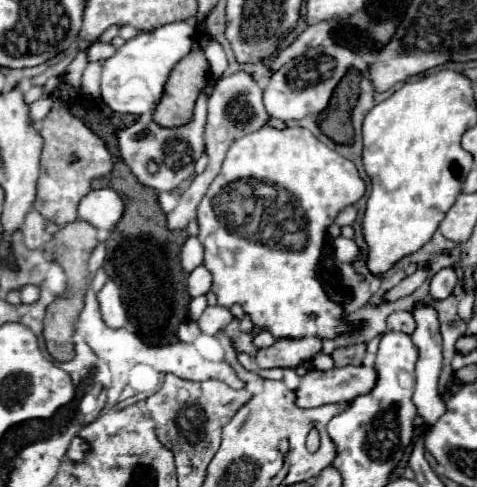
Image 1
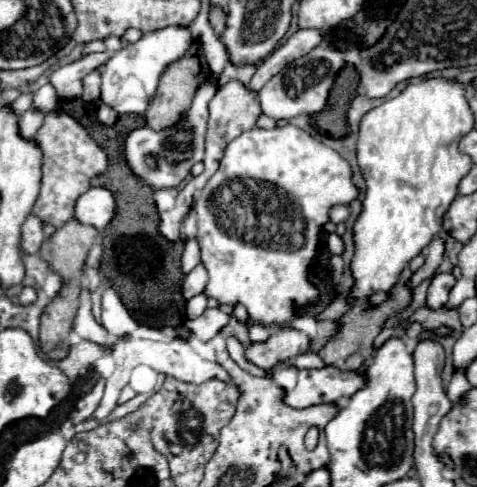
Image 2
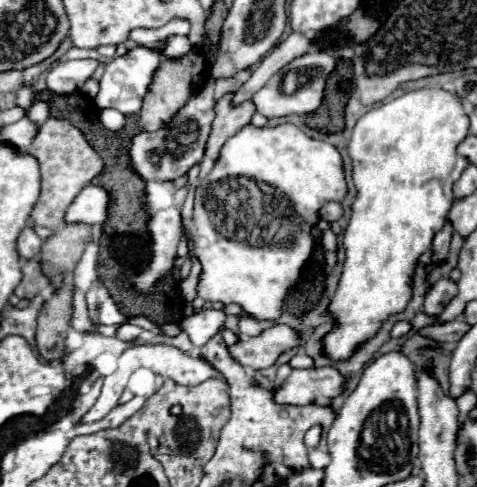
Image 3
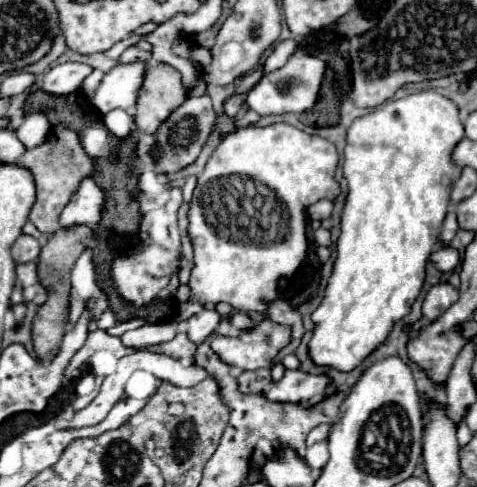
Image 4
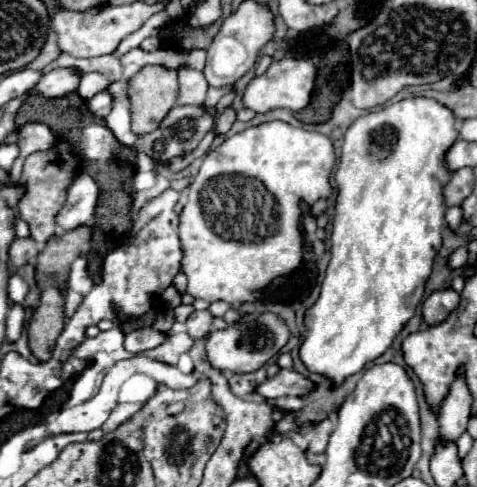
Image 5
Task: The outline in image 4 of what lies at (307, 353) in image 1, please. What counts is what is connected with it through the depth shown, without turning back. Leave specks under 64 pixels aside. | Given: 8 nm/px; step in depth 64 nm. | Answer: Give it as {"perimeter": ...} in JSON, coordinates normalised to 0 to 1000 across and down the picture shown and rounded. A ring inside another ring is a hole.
{"perimeter":[[[553,657],[532,669],[524,682],[503,690],[470,694],[453,690],[444,698],[444,719],[482,752],[503,760],[541,760],[566,756],[579,727],[604,710],[612,698],[608,674]]]}

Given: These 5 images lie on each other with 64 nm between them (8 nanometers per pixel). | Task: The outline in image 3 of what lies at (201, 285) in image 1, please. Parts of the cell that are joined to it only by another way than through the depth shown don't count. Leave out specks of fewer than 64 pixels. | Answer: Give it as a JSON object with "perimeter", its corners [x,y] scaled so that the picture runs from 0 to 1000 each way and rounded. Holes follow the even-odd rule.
{"perimeter":[[[415,534],[403,538],[403,554],[398,554],[398,567],[386,571],[377,579],[377,604],[390,620],[403,620],[411,608],[415,608],[415,579],[419,579],[419,567],[423,567],[423,546]]]}

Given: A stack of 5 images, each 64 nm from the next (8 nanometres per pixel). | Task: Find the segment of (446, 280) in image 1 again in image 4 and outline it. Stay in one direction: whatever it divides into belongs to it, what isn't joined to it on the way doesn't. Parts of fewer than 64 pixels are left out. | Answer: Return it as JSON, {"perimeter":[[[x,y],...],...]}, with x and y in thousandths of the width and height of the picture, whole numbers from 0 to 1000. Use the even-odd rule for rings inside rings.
{"perimeter":[[[922,579],[901,591],[901,600],[889,612],[885,645],[893,657],[914,657],[943,624],[960,616],[960,595],[943,579]]]}

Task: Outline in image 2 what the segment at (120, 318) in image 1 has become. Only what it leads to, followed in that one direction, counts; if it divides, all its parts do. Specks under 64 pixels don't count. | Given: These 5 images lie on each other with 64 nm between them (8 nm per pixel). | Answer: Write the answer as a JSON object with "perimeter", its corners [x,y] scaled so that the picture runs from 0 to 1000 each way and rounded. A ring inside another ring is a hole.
{"perimeter":[[[235,589],[214,608],[214,665],[235,690],[262,690],[291,671]]]}

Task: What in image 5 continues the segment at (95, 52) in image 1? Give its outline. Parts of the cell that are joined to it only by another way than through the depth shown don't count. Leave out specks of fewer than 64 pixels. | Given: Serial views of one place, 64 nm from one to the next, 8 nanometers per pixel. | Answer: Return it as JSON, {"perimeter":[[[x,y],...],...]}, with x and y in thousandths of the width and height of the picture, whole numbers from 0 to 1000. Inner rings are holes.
{"perimeter":[[[155,136],[147,140],[113,140],[105,148],[96,148],[84,168],[75,172],[75,185],[88,193],[88,197],[101,197],[101,201],[122,201],[122,197],[138,197],[147,189],[155,189],[168,172],[168,160],[172,160],[172,148]]]}

